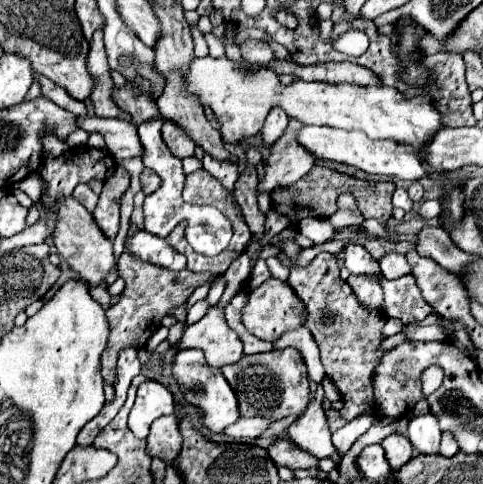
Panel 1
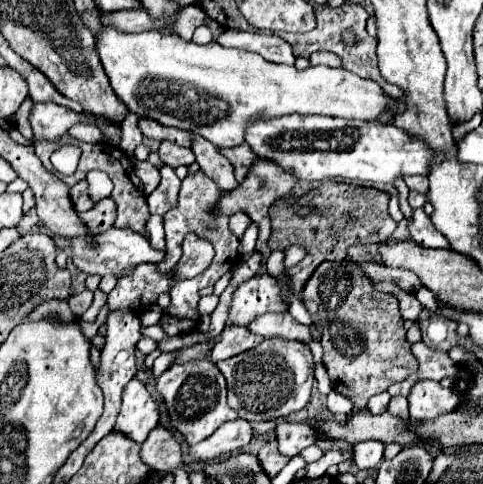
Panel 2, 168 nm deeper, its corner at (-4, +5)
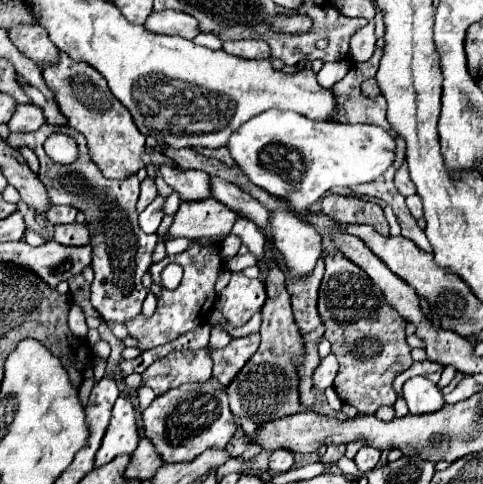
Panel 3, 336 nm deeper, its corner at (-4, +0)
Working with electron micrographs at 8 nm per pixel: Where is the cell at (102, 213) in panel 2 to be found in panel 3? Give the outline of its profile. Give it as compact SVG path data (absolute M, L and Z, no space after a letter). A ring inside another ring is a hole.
M72 222L72 224L60 224L54 228L54 240L64 246L86 246L90 244L90 230L86 222Z

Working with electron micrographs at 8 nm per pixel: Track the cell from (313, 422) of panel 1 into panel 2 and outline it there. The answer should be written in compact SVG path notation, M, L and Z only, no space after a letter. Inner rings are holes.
M304 421L304 423L278 423L276 441L278 441L278 451L282 455L294 457L302 449L314 445L318 439L314 433L314 425Z

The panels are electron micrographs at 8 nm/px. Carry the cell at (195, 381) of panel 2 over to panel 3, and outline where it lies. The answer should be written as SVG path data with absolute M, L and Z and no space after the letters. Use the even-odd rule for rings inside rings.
M210 378L206 382L188 382L180 388L168 390L152 400L152 404L142 412L144 434L156 444L156 450L170 462L188 462L192 456L204 452L210 446L226 446L236 432L234 416L228 408L228 396L224 386Z

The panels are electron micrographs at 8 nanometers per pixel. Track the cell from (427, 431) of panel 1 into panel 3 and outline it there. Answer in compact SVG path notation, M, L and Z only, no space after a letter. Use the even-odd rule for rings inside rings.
M420 376L410 378L404 384L402 398L408 404L410 414L428 414L446 406L446 400L440 388L434 382L428 382L426 378L420 378Z

